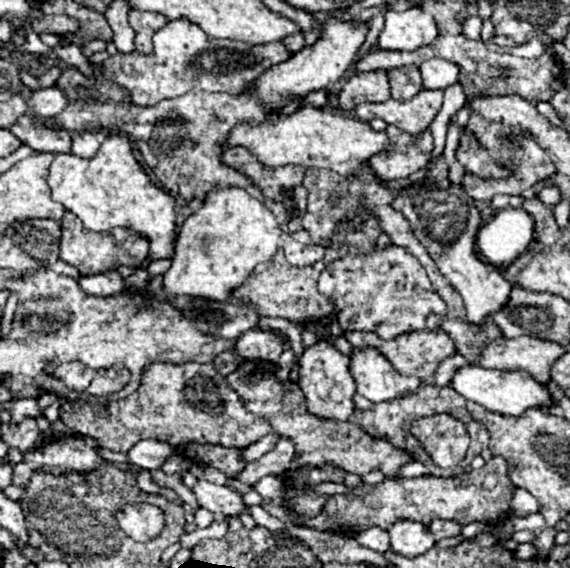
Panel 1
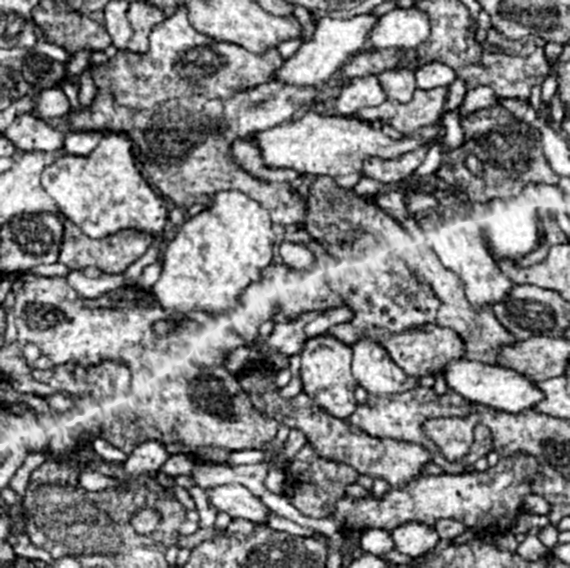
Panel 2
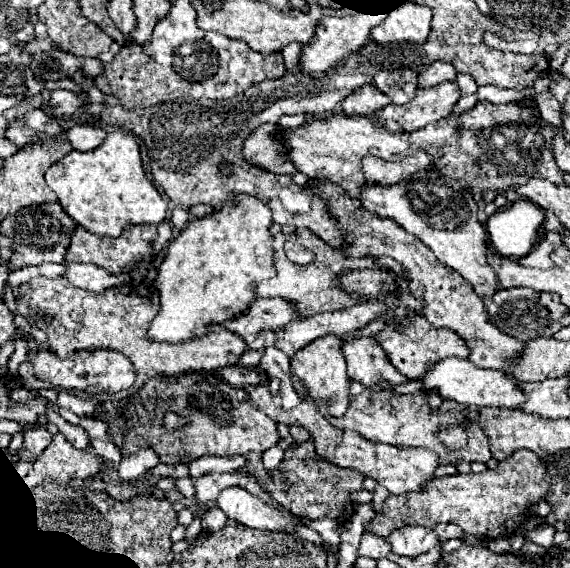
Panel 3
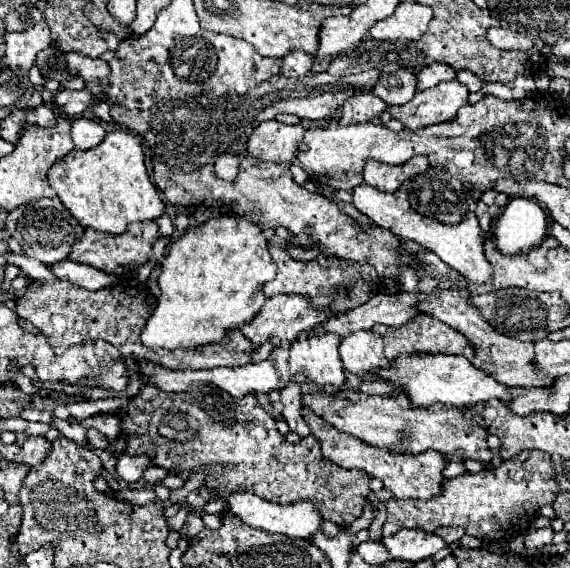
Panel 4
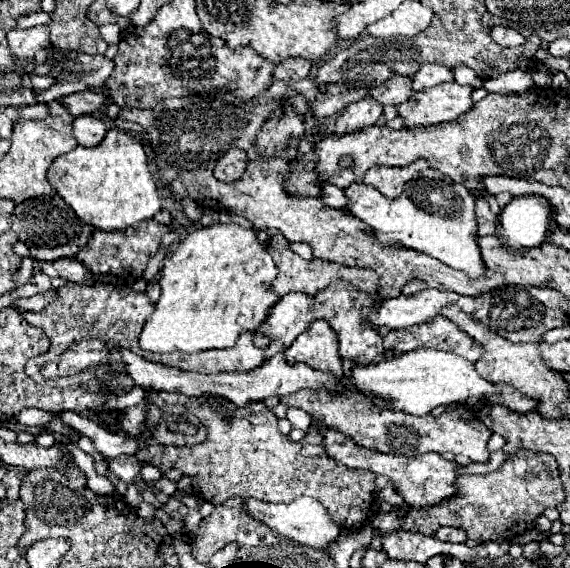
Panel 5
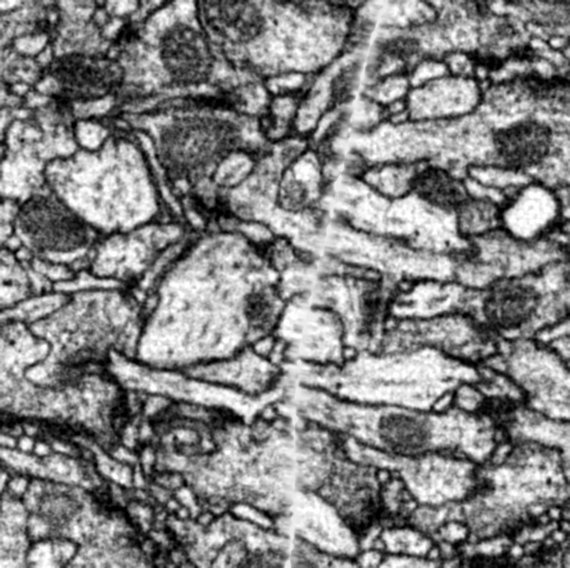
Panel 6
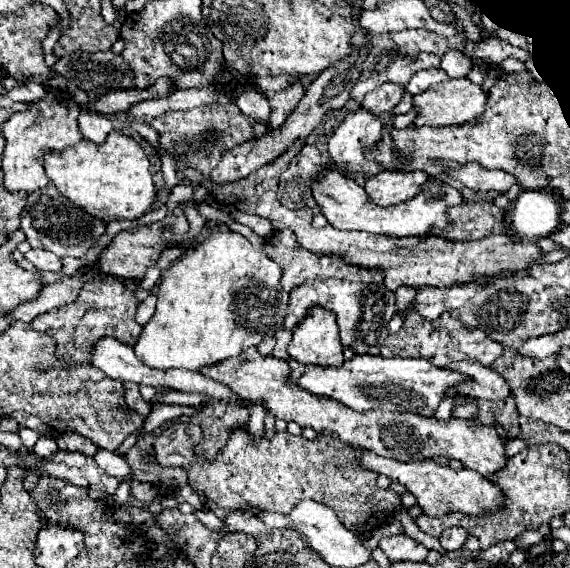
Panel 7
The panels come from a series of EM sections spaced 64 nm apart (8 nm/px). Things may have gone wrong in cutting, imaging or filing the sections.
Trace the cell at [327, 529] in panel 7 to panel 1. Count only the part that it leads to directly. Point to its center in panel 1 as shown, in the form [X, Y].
[214, 498]

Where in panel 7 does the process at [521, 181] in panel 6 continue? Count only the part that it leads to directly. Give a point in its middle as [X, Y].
[473, 177]

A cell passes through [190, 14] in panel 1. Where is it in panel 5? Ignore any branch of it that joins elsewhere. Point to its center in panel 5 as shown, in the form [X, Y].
[304, 29]

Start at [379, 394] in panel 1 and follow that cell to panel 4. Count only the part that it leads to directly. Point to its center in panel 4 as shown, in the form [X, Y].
[362, 354]

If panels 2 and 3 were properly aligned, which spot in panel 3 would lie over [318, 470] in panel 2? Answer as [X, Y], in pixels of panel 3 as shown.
[314, 471]

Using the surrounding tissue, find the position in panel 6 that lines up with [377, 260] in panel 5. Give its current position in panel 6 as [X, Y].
[378, 255]

